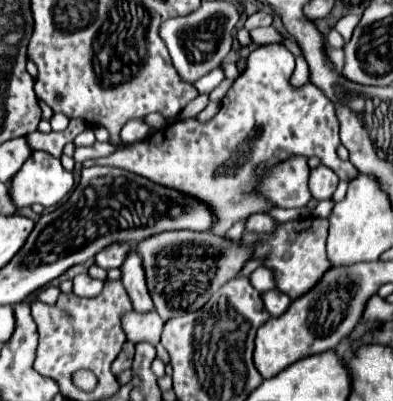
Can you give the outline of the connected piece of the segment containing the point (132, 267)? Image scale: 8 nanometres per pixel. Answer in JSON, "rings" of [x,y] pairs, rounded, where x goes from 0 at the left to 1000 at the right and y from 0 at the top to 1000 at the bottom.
{"rings":[[[333,626],[328,646],[318,646],[318,666],[308,666],[308,681],[313,681],[308,706],[313,706],[323,736],[338,756],[338,776],[344,781],[389,776],[389,751],[384,751],[374,711],[369,711],[369,681],[359,666],[359,641],[344,626]]]}

